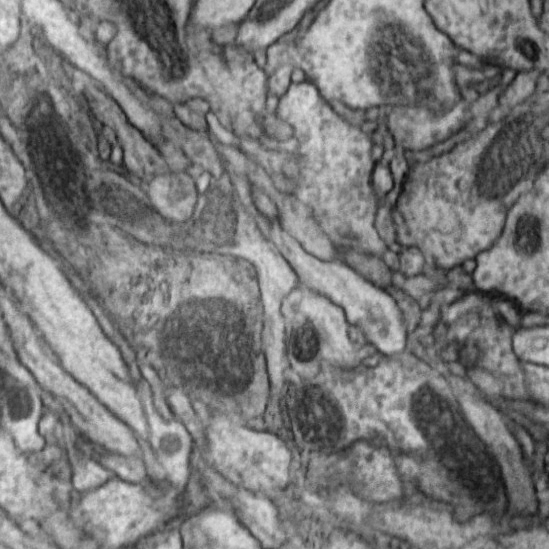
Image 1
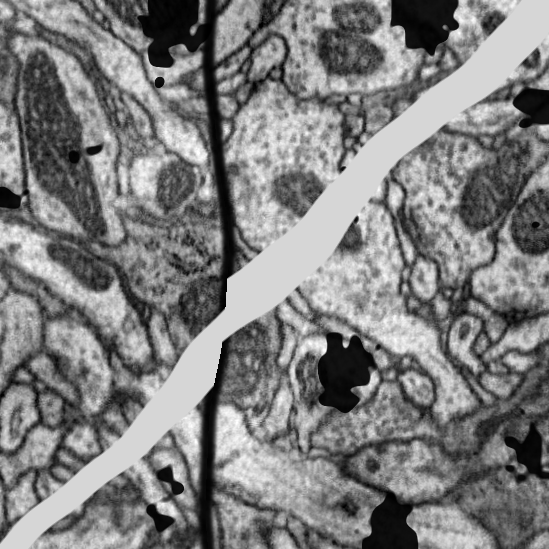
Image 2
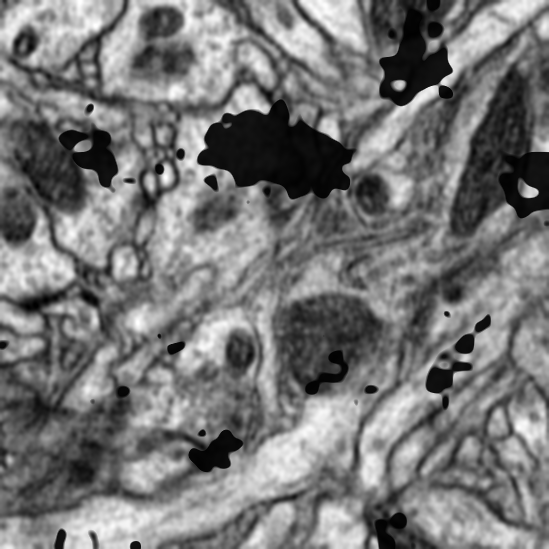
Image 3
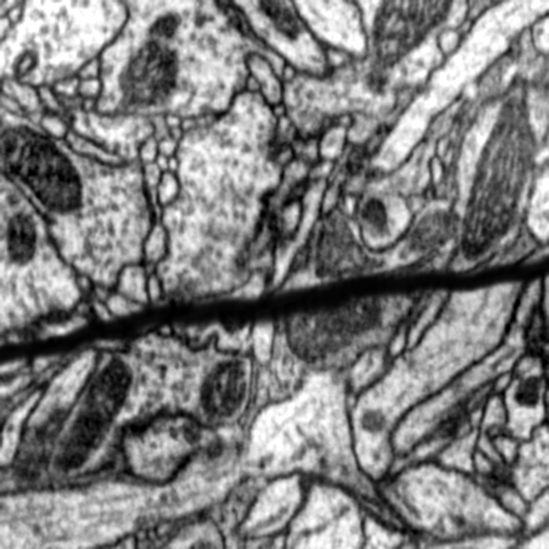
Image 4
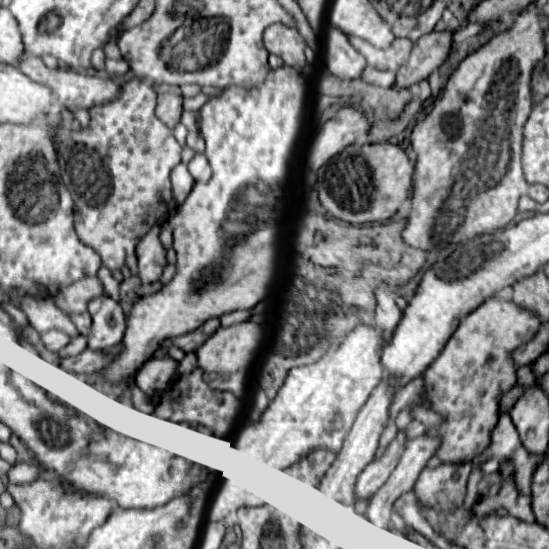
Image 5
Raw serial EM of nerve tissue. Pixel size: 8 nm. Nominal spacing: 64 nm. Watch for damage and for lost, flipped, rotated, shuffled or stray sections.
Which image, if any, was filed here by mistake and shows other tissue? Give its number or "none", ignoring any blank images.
none

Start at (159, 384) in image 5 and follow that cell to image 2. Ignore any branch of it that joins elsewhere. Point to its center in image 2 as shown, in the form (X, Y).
(418, 388)

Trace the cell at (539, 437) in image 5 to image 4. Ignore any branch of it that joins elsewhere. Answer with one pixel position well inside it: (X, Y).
(525, 399)

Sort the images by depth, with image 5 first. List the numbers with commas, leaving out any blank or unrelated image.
5, 2, 3, 4, 1

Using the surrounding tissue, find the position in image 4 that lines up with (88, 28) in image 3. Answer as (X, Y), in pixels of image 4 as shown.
(91, 42)

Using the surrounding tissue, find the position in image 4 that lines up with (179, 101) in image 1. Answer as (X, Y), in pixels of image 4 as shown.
(372, 116)

